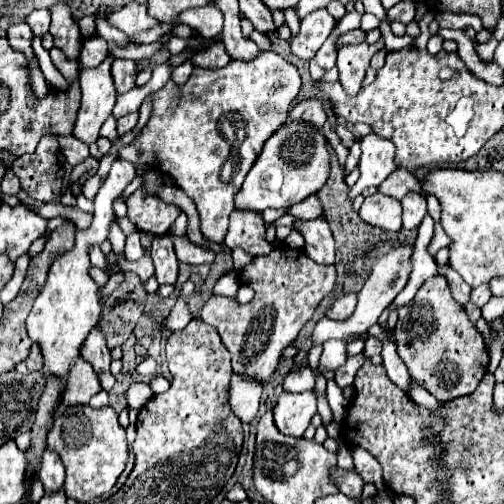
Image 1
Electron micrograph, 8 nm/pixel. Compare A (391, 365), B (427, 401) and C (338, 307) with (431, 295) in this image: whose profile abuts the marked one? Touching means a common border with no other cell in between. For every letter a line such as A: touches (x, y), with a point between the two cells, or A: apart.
A: touches (402, 360)
B: touches (428, 391)
C: apart

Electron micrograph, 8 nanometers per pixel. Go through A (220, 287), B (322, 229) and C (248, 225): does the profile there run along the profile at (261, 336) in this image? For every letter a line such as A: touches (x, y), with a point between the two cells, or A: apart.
A: touches (224, 296)
B: touches (316, 261)
C: touches (264, 254)

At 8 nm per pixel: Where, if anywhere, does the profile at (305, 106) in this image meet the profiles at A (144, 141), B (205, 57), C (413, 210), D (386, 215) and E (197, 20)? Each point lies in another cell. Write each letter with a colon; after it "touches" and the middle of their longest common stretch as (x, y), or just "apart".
A: touches (290, 109)
B: apart
C: apart
D: apart
E: apart

